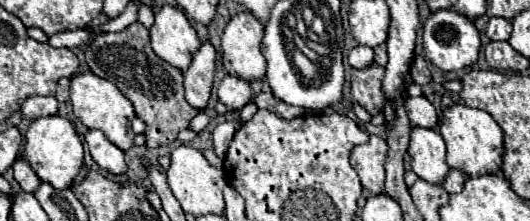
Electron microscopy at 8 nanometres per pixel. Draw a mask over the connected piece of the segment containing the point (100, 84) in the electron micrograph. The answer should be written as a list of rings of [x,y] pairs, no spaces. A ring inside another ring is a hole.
[[[80,73],[76,77],[70,79],[70,97],[72,97],[72,107],[74,107],[74,115],[88,127],[88,129],[100,129],[110,143],[114,143],[116,147],[120,147],[122,151],[128,151],[134,147],[134,131],[130,127],[128,131],[128,123],[132,123],[132,119],[136,117],[132,103],[120,93],[120,89],[94,75],[94,73]]]

